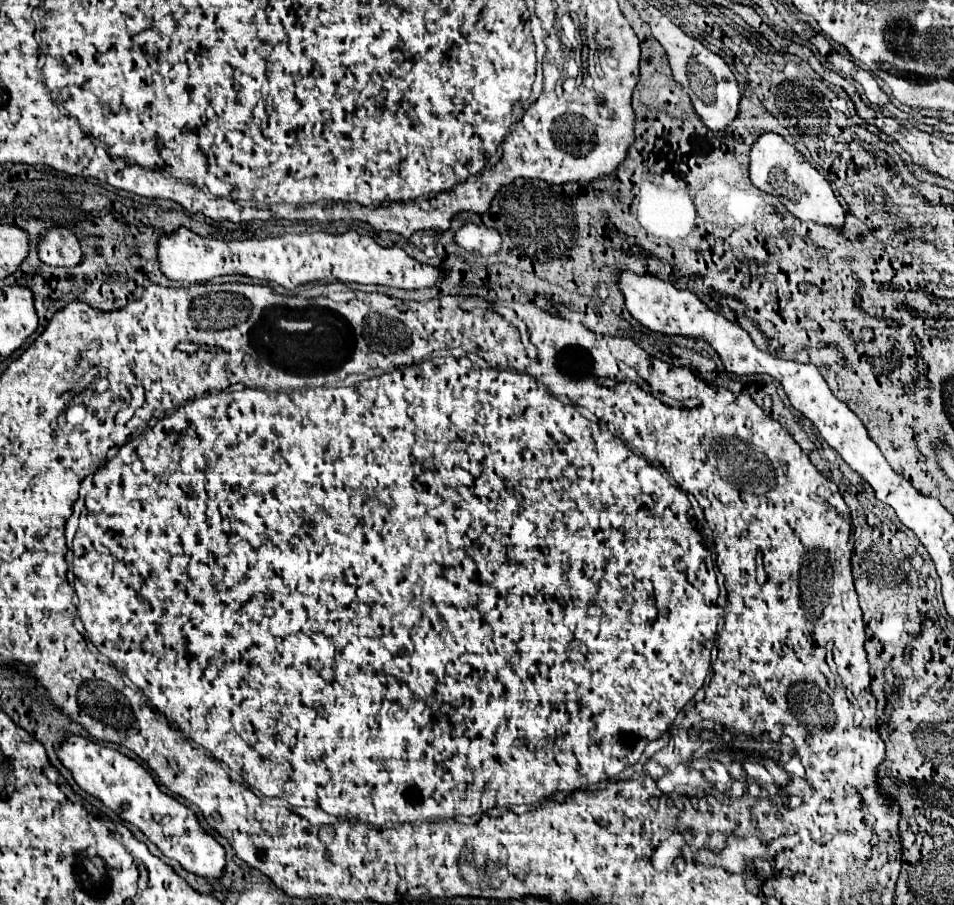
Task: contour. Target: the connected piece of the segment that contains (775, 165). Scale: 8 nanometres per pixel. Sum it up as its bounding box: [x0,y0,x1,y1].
[749,132,845,228]

